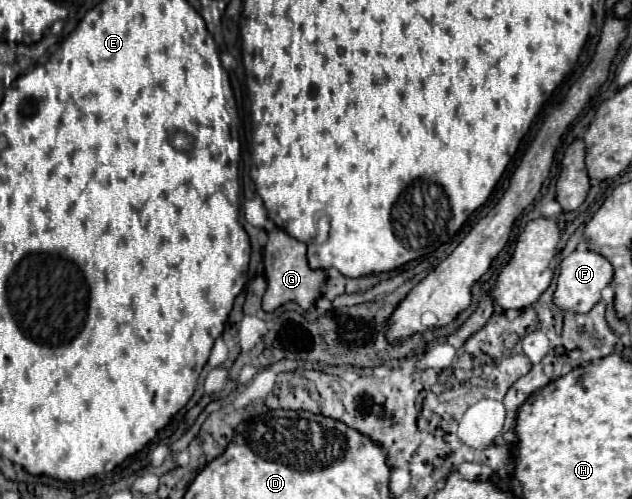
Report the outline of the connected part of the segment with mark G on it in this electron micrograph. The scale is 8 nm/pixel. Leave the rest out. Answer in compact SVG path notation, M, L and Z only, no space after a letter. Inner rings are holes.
M272 228L268 232L268 242L264 246L264 268L266 268L266 280L268 290L262 300L262 308L266 312L276 310L284 302L296 302L304 310L308 310L322 294L322 286L326 282L324 270L312 270L306 262L306 244L286 234L282 228Z

